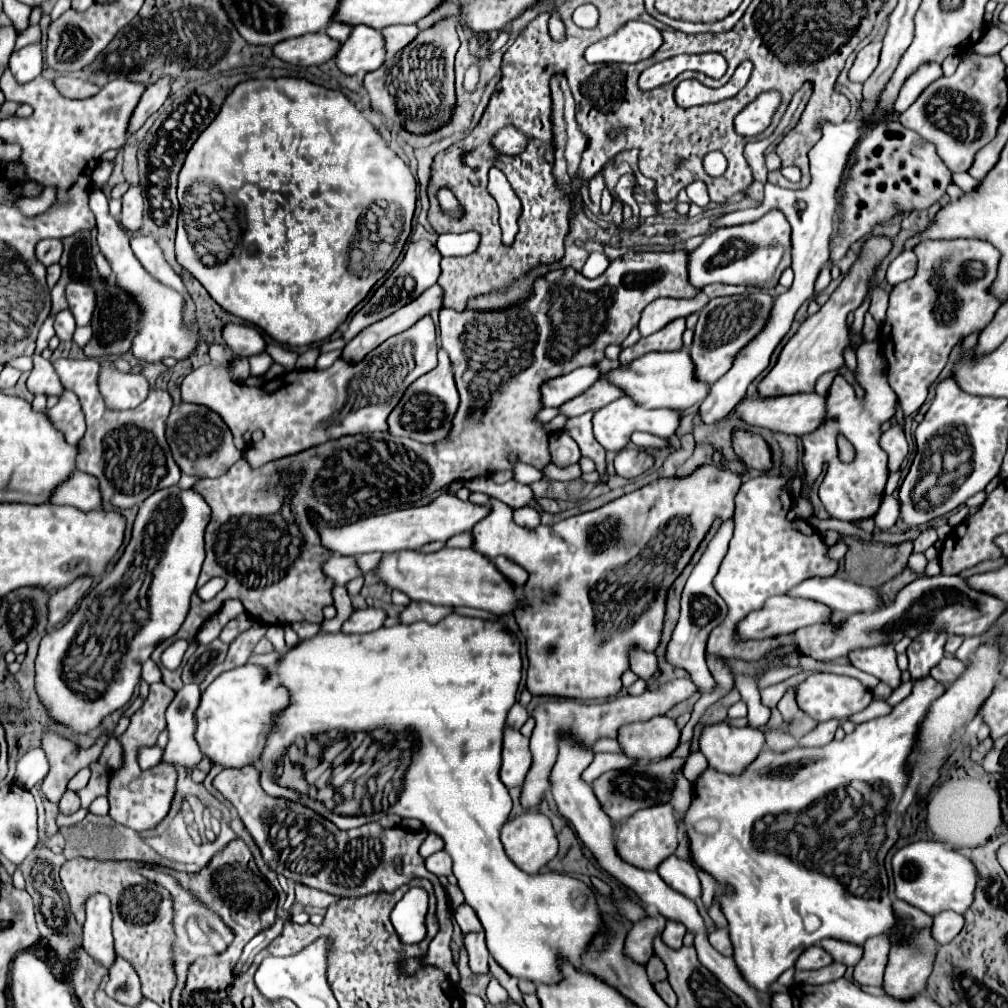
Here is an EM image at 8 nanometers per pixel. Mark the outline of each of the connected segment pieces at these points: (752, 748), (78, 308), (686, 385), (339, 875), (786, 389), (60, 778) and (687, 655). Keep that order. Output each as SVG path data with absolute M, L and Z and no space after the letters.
M709 724L699 736L699 748L709 766L725 774L741 774L763 750L765 736L753 728Z
M71 282L65 288L65 298L69 304L71 314L75 316L77 322L89 322L91 314L93 314L93 288L79 284L79 282Z
M687 350L677 352L649 352L639 360L633 360L627 366L621 366L609 374L603 374L607 380L617 384L631 396L637 404L645 408L673 408L673 410L687 410L691 406L701 404L709 394L709 384L697 380L693 360Z
M255 766L223 768L215 776L213 786L237 808L249 834L253 834L267 866L293 882L335 894L339 898L357 898L373 892L395 892L399 886L417 876L431 880L437 894L437 918L441 926L439 934L431 940L425 956L403 960L399 972L401 976L413 978L421 968L433 966L445 972L451 982L459 986L459 970L449 948L453 924L447 894L437 876L425 868L425 860L419 854L419 846L427 838L425 830L409 832L401 826L385 830L379 822L369 822L353 830L339 830L331 820L323 818L301 802L269 796L259 784L259 770Z
M871 236L863 244L863 254L857 258L857 262L851 266L849 274L841 282L841 286L831 294L827 304L813 316L809 316L799 330L789 338L789 342L783 346L777 364L767 372L767 376L757 384L757 396L783 396L783 394L799 394L799 392L813 392L815 380L831 370L839 370L845 366L843 352L851 344L849 328L847 328L847 314L851 310L857 310L857 306L863 302L869 280L875 274L875 266L879 260L891 250L891 242L881 236Z
M47 732L43 740L43 750L47 752L51 772L43 780L43 792L51 802L59 802L63 792L67 790L67 782L81 770L89 768L93 762L99 760L103 746L107 744L109 738L99 738L91 748L79 748L77 744L61 738L59 734Z
M729 518L727 522L721 524L719 532L709 542L699 564L693 568L693 574L689 576L685 590L683 590L683 598L681 598L681 618L679 618L679 624L673 632L669 648L667 648L669 662L677 668L687 670L701 694L709 694L715 690L715 680L713 680L711 672L707 670L707 662L705 662L705 644L707 644L711 630L717 628L717 624L721 624L721 620L725 620L725 616L727 616L727 604L725 604L725 600L721 600L721 596L713 588L713 576L717 576L717 568L721 566L721 560L725 558L731 534L733 534L733 518Z

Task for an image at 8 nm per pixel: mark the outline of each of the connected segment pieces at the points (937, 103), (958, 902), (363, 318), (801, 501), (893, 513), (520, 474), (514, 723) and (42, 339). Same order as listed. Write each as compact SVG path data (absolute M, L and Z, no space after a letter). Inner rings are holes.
M973 54L963 58L953 76L941 76L929 84L921 96L899 116L901 124L915 130L919 136L935 144L937 154L951 172L967 172L979 148L995 138L997 126L1007 112L1007 78L1005 64L995 56ZM941 128L961 128L963 136Z
M921 840L901 848L893 856L893 878L897 898L921 908L929 916L935 916L943 910L955 910L959 914L965 914L965 910L973 904L973 892L979 878L979 870L973 860L949 848L947 844Z
M417 240L417 242L409 242L407 252L403 256L403 260L399 262L399 266L389 274L389 278L373 292L373 296L363 304L363 308L359 308L359 312L353 314L353 318L349 320L349 328L343 332L343 340L349 342L353 336L357 336L363 328L387 318L389 314L397 312L399 308L403 308L405 304L413 302L417 296L421 296L429 286L433 286L439 278L439 260L441 254L435 248L433 242L429 240Z
M797 496L797 498L795 498L791 510L793 510L795 516L801 518L801 520L809 520L809 518L813 516L813 504L811 504L807 498L803 498L803 496Z
M893 496L883 498L881 508L877 510L877 514L875 514L875 518L873 518L875 524L877 524L877 528L879 528L881 532L887 532L887 530L891 530L891 528L895 526L897 518L899 518L899 500L893 498Z
M515 464L513 466L513 480L521 482L521 484L531 484L535 480L541 480L541 472L537 468L533 468L531 464Z
M517 702L517 704L511 708L509 716L507 716L507 726L509 726L509 728L521 728L527 718L529 718L527 710Z
M51 314L51 316L45 320L45 324L41 326L41 330L39 330L39 338L37 338L37 350L35 350L35 354L41 354L41 350L47 348L51 336L55 334L55 332L53 332L53 320L55 320L55 314Z

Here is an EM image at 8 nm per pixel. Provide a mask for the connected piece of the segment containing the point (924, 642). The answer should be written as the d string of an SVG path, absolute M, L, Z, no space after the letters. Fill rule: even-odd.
M923 632L909 644L907 656L909 656L909 674L913 682L929 676L931 668L937 666L937 662L945 656L943 652L945 640L947 640L945 632Z

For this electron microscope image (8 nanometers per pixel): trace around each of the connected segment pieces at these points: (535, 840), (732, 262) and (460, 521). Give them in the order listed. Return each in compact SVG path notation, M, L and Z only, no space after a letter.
M525 812L525 814L509 820L509 824L505 824L501 830L501 842L505 846L507 856L513 860L513 864L527 874L537 874L559 852L559 840L553 830L553 824L541 812Z
M771 210L755 222L717 228L705 236L703 244L691 252L689 280L697 288L713 282L771 288L777 284L777 268L781 264L781 256L787 252L791 252L791 226L779 210Z
M441 494L431 504L412 506L393 510L383 516L363 518L355 524L339 528L319 528L321 542L325 548L341 556L357 556L365 552L399 552L399 550L417 550L429 542L445 542L455 534L471 532L477 522L481 522L491 512L489 506L473 504L471 500L459 500L455 494Z

